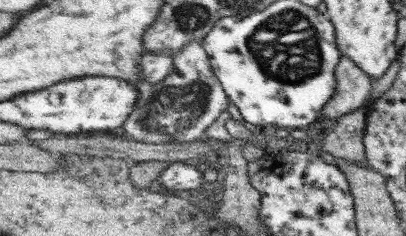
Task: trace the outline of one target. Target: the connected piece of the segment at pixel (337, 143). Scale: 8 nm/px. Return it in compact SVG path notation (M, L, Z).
M364 106L339 119L336 129L318 144L321 156L332 153L337 158L352 160L358 166L372 167L365 143L369 111L370 106Z

